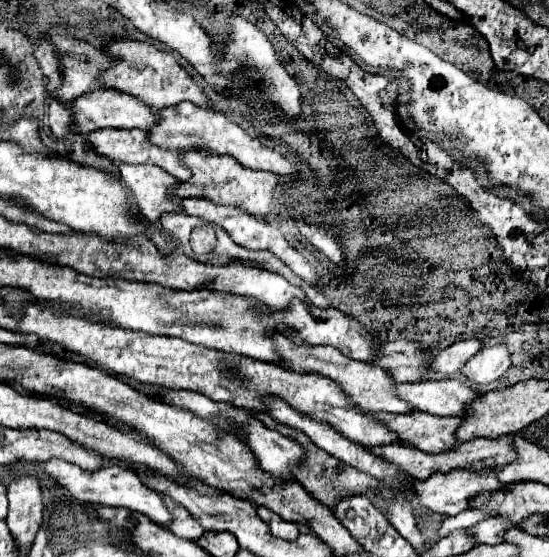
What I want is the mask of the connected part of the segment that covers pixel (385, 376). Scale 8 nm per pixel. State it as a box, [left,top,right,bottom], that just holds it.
[275,334,417,414]

